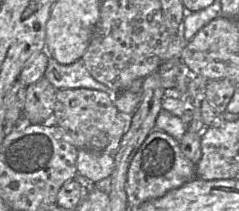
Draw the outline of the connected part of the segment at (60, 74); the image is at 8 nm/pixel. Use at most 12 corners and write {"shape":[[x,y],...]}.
{"shape":[[49,57],[44,77],[56,90],[110,92],[81,58],[63,65]]}

